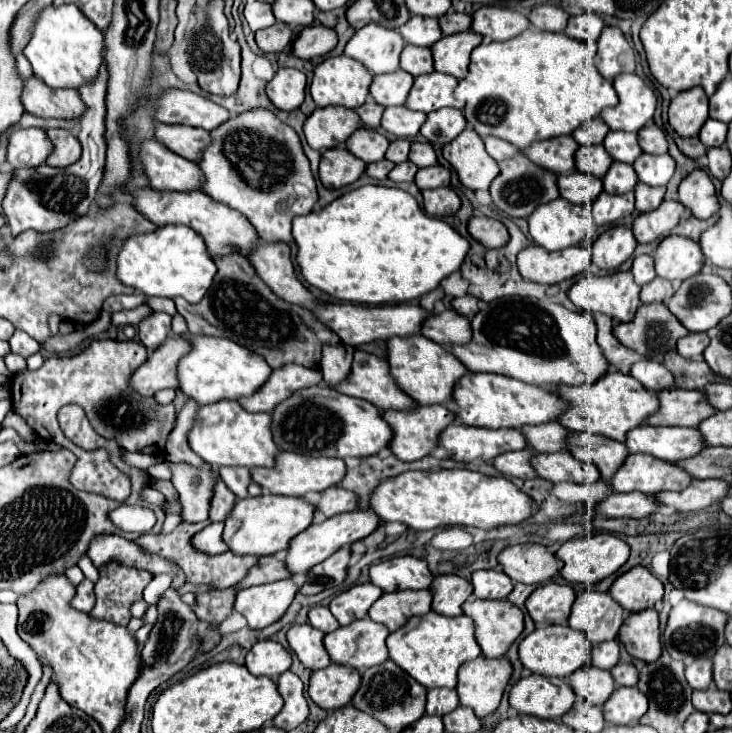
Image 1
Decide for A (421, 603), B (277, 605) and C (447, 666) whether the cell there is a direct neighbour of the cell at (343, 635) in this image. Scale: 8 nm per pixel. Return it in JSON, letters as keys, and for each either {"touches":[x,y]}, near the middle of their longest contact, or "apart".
{"A":{"touches":[379,622]},"B":"apart","C":{"touches":[386,645]}}

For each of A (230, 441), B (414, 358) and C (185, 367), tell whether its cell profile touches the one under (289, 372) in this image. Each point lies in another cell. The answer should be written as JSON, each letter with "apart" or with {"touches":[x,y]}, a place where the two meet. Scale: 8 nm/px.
{"A":{"touches":[250,411]},"B":"apart","C":{"touches":[258,389]}}

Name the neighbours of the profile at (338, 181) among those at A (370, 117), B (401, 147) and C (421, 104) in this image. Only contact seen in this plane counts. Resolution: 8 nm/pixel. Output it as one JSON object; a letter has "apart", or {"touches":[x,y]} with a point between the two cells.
{"A":"apart","B":"apart","C":"apart"}

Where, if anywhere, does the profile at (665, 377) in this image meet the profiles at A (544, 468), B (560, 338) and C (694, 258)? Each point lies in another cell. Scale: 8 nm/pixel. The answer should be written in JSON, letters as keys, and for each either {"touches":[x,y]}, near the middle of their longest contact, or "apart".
{"A":"apart","B":"apart","C":"apart"}

